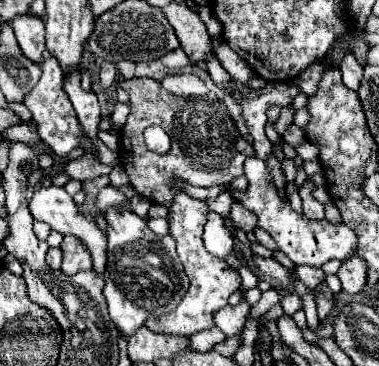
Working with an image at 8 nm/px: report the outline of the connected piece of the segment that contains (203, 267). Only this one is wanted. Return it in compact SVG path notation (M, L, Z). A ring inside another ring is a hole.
M178 193L174 197L174 203L170 205L170 215L168 215L170 235L174 237L174 241L178 245L180 261L184 265L186 275L190 277L190 289L186 291L182 303L170 315L162 315L158 319L148 319L146 321L146 327L150 327L152 331L162 331L162 333L168 333L168 335L186 335L186 337L190 337L190 335L194 335L194 333L198 333L202 329L214 327L212 313L216 309L224 307L228 303L228 297L240 285L240 275L230 271L224 263L218 263L218 259L214 259L206 251L206 247L202 243L202 229L204 229L208 213L210 213L210 209L208 209L206 201L194 199L194 197L186 195L186 193Z

